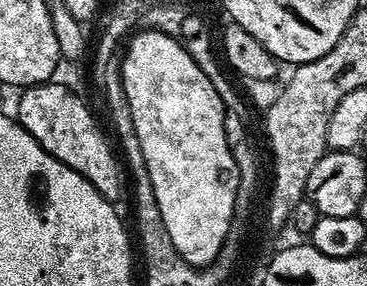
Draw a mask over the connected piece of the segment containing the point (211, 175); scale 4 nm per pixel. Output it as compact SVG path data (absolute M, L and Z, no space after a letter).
M158 27L140 32L135 32L125 42L121 54L123 87L132 111L136 139L140 139L140 151L148 167L152 191L173 246L188 264L209 267L218 260L218 252L228 235L238 185L237 165L224 133L226 109L207 76L200 71L181 42L162 33Z

